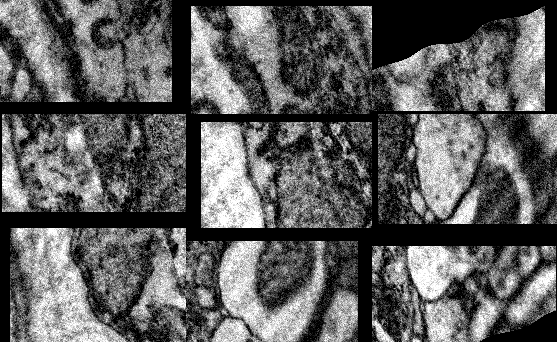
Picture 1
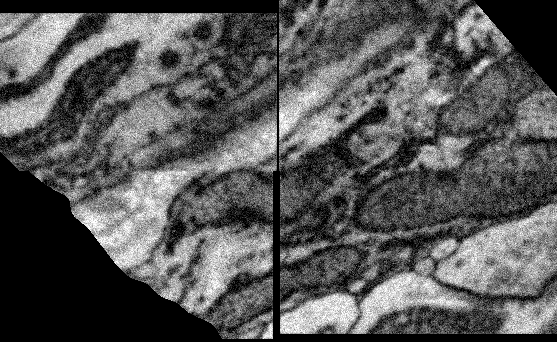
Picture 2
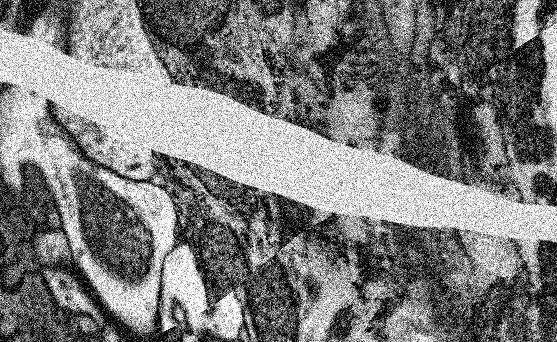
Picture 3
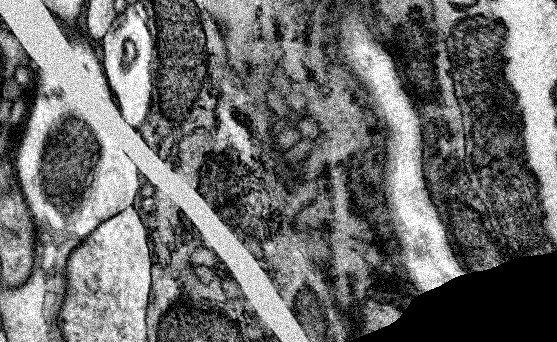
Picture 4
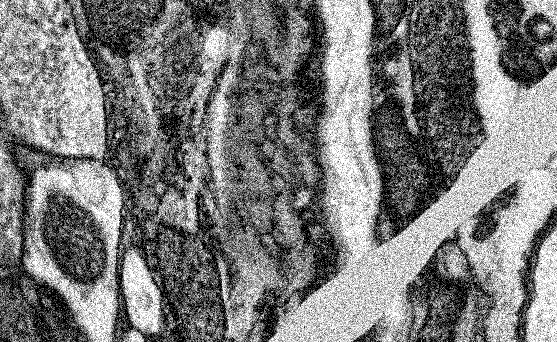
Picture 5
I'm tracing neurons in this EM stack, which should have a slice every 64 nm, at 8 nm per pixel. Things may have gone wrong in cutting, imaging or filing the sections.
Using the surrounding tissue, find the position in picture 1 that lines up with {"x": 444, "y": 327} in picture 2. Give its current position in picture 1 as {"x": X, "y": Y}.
{"x": 284, "y": 245}

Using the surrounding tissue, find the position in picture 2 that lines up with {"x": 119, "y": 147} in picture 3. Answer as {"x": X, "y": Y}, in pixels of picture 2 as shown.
{"x": 476, "y": 270}

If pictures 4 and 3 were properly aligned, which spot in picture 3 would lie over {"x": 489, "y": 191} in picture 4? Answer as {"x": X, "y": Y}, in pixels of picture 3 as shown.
{"x": 479, "y": 4}

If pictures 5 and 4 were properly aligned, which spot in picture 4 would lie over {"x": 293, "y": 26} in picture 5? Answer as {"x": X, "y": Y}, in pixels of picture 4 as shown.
{"x": 365, "y": 254}

